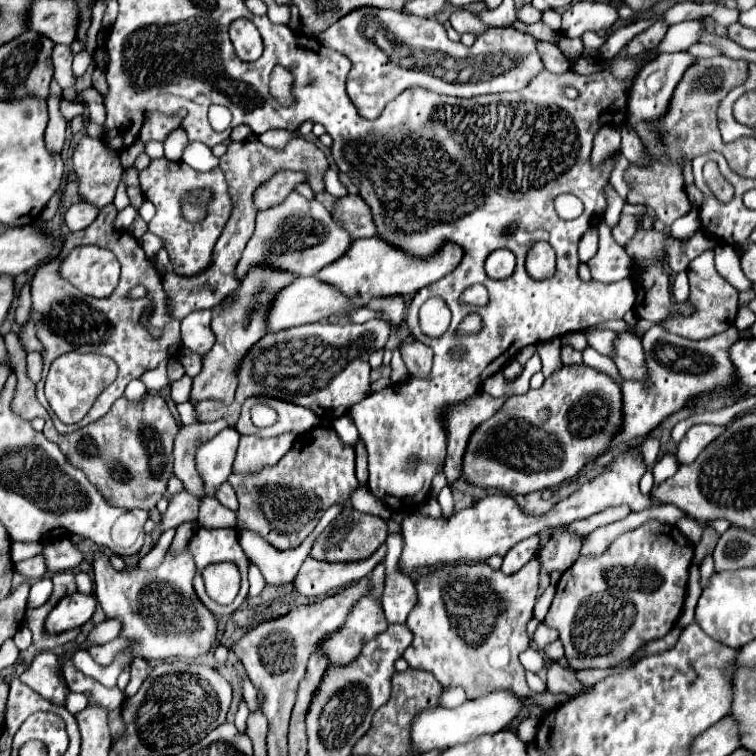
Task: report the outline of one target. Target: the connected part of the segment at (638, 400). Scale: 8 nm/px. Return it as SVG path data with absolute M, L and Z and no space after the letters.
M651 326L641 342L645 350L645 362L649 370L649 378L645 382L623 382L623 430L615 436L611 448L619 444L627 444L629 440L647 436L653 428L657 428L667 416L683 410L687 400L695 396L709 394L711 390L731 388L735 380L735 366L727 356L729 346L739 340L739 332L735 326L727 328L721 334L715 334L705 340L689 340L677 334L663 330L661 326Z

